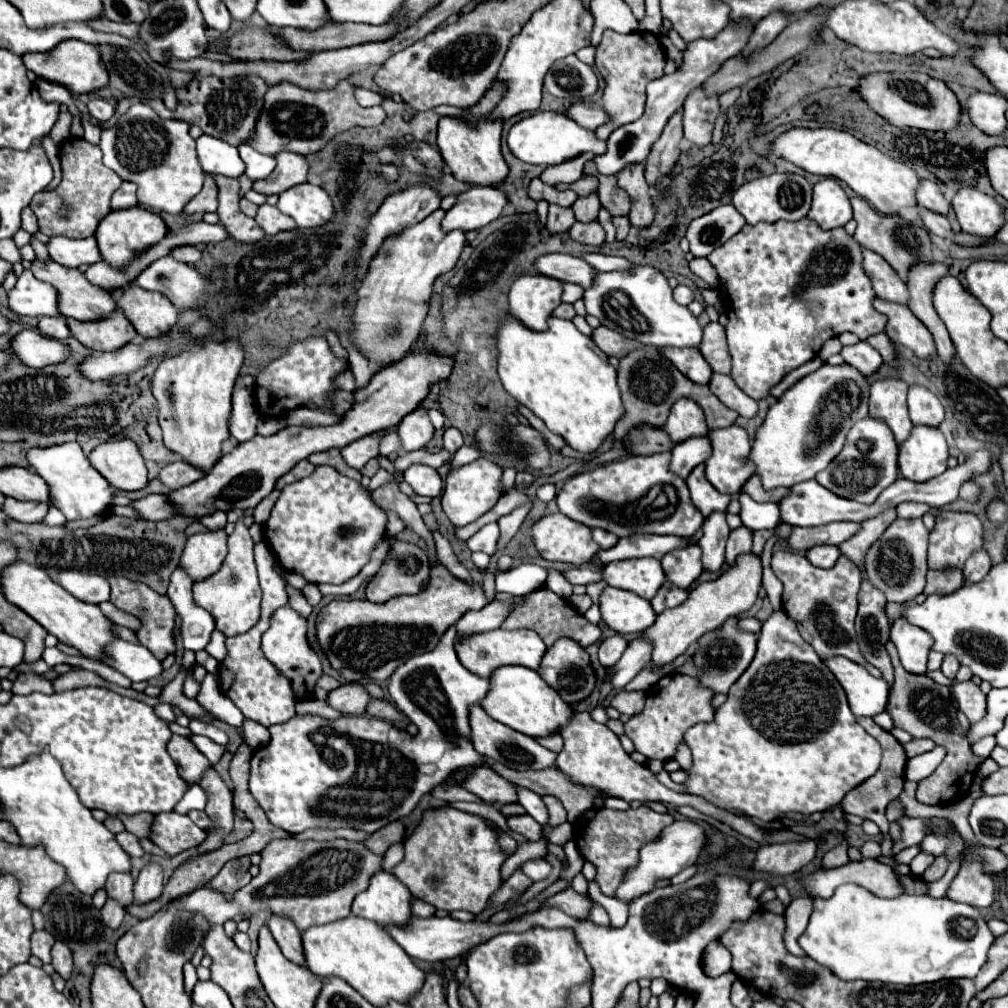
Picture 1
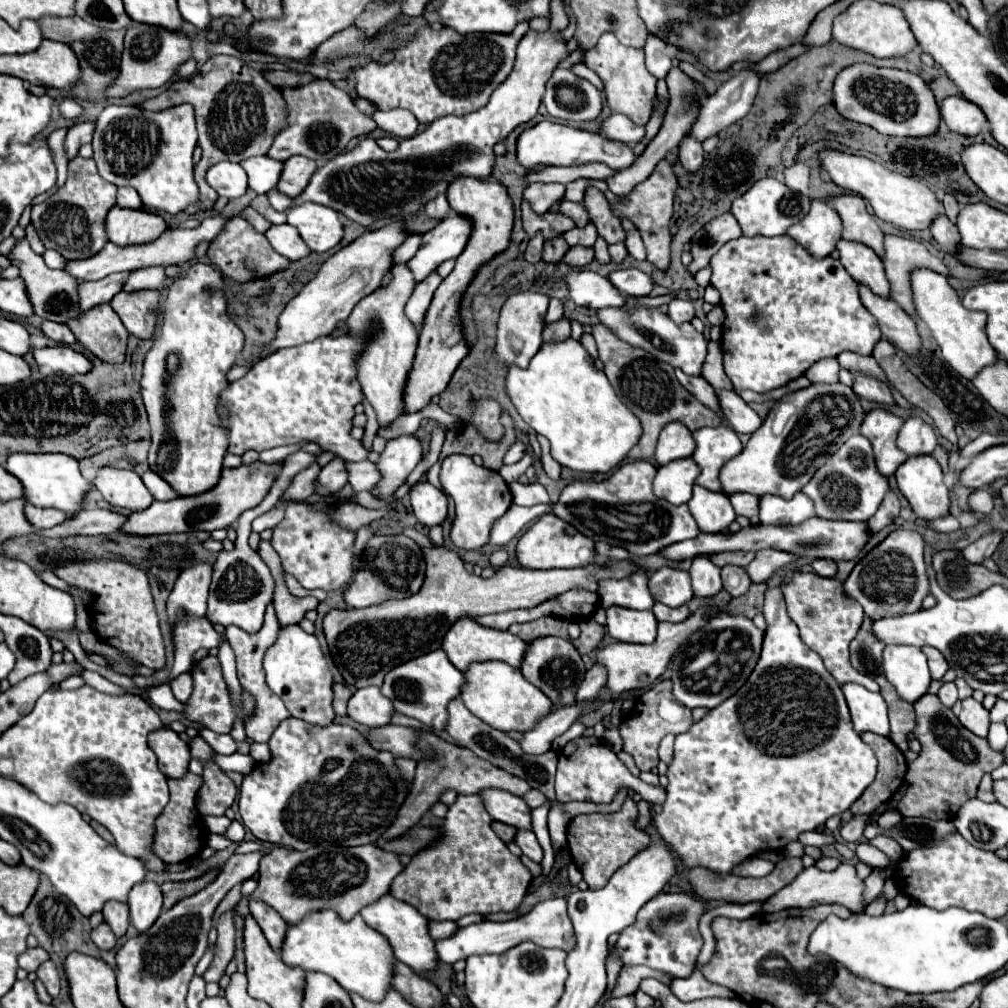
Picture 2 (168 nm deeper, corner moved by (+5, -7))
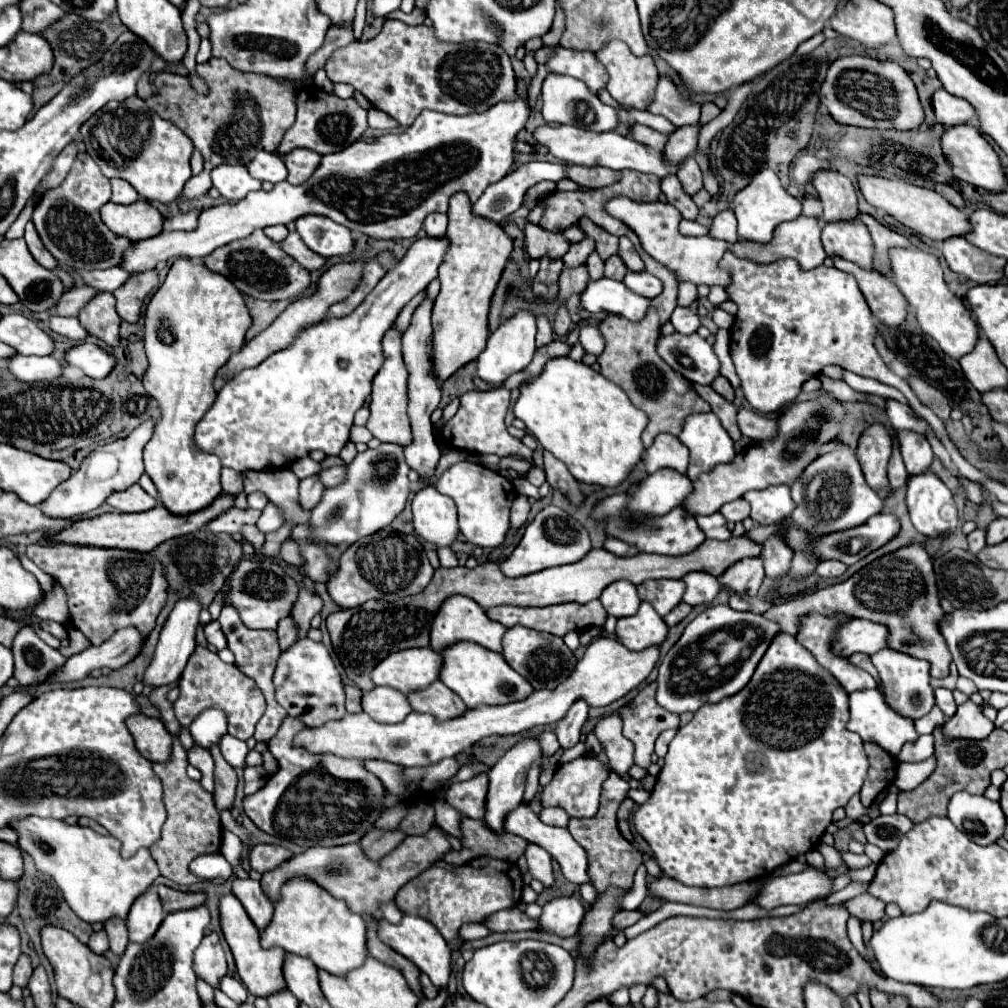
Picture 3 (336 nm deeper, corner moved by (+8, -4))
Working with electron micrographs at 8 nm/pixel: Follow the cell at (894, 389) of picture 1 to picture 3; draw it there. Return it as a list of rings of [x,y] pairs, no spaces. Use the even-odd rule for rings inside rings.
[[[873,423],[863,431],[857,445],[857,457],[869,487],[883,495],[883,499],[889,497],[891,489],[887,483],[887,463],[891,459],[891,433],[883,423]]]

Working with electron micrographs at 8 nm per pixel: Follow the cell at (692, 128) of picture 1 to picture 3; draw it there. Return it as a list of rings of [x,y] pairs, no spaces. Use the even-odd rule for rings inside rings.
[[[689,157],[689,159],[685,159],[685,161],[679,163],[677,177],[679,177],[679,181],[683,183],[685,193],[689,193],[689,195],[697,193],[697,191],[703,187],[701,169],[699,169],[699,165],[697,165],[697,161],[695,161],[693,157]]]

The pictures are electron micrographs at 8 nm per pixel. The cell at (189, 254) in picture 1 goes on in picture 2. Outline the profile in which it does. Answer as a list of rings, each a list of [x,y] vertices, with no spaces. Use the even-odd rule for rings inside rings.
[[[196,262],[188,268],[188,272],[184,276],[180,276],[178,280],[174,280],[168,288],[168,294],[166,294],[166,300],[164,300],[164,312],[162,312],[162,324],[160,324],[160,332],[156,334],[154,338],[154,344],[152,348],[148,350],[146,358],[144,358],[144,376],[140,380],[140,386],[142,386],[142,398],[144,398],[144,404],[146,404],[146,410],[148,410],[148,418],[150,418],[150,428],[152,428],[152,446],[150,446],[150,454],[148,454],[148,468],[152,472],[156,472],[158,476],[162,476],[174,490],[178,496],[198,496],[198,494],[204,494],[208,490],[212,490],[218,480],[220,480],[220,474],[222,474],[222,460],[224,460],[224,454],[226,454],[226,430],[220,426],[218,422],[218,412],[216,412],[216,406],[218,406],[218,400],[220,400],[220,392],[228,386],[226,382],[226,372],[232,368],[232,364],[236,362],[236,356],[238,352],[242,350],[244,346],[244,334],[238,326],[234,326],[234,322],[230,320],[228,312],[226,312],[226,294],[224,294],[224,280],[222,280],[222,274],[210,266],[210,264],[204,264],[204,262]]]

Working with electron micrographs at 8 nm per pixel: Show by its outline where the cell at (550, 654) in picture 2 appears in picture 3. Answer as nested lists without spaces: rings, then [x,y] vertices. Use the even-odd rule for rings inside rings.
[[[519,625],[511,627],[505,633],[503,657],[535,689],[555,689],[559,683],[563,683],[563,679],[567,679],[571,675],[571,671],[575,671],[575,663],[577,663],[573,651],[563,643],[561,637],[547,635],[547,633],[533,631],[533,629],[527,629],[527,627],[519,627]]]

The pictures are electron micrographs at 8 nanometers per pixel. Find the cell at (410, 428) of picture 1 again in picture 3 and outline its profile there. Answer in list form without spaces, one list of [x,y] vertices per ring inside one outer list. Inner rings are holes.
[[[381,443],[377,449],[357,453],[347,467],[347,481],[325,491],[321,503],[311,513],[315,539],[331,545],[355,543],[383,527],[387,527],[405,507],[409,495],[409,467],[403,459],[403,447],[395,443]]]

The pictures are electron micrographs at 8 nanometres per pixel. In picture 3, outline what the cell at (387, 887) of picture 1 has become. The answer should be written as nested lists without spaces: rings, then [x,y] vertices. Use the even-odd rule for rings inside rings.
[[[403,913],[401,923],[393,925],[393,923],[385,923],[385,919],[381,917],[377,935],[393,951],[397,951],[399,955],[411,959],[419,967],[419,971],[425,973],[433,981],[435,987],[445,987],[449,983],[449,975],[451,975],[451,949],[449,949],[447,941],[443,939],[443,935],[427,919]]]

